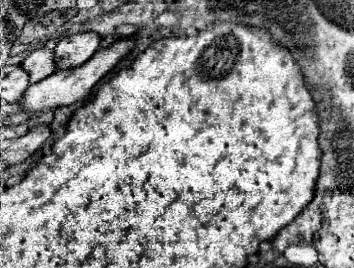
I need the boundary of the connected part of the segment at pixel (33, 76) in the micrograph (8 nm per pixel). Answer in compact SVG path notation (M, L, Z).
M48 48L34 50L30 56L24 58L24 62L20 66L28 72L30 84L36 84L36 82L44 80L46 76L54 74L54 52Z

